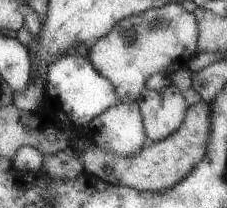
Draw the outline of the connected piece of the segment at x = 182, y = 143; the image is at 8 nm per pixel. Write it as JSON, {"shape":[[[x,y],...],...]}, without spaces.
{"shape":[[[200,100],[196,105],[187,107],[180,127],[162,141],[154,141],[142,147],[134,155],[117,155],[110,153],[104,147],[94,145],[87,138],[80,137],[73,140],[73,145],[80,145],[80,151],[75,151],[77,159],[82,163],[86,174],[94,175],[105,183],[122,185],[138,189],[138,191],[165,191],[174,183],[182,181],[194,165],[204,157],[206,141],[208,141],[208,127],[210,127],[209,105]]]}

